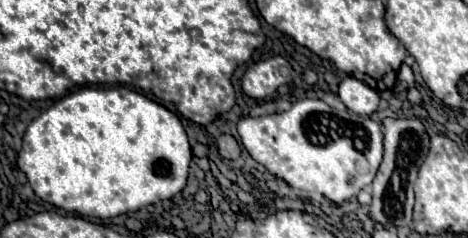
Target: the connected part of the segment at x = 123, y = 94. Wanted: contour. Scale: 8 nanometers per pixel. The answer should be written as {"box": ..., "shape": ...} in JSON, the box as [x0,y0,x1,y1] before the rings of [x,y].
{"box":[18,86,192,217],"shape":[[[84,86],[54,101],[40,117],[36,117],[22,139],[18,165],[26,173],[34,193],[64,211],[84,217],[116,217],[138,211],[146,205],[172,199],[186,187],[192,161],[188,135],[180,119],[154,99],[126,87]]]}

